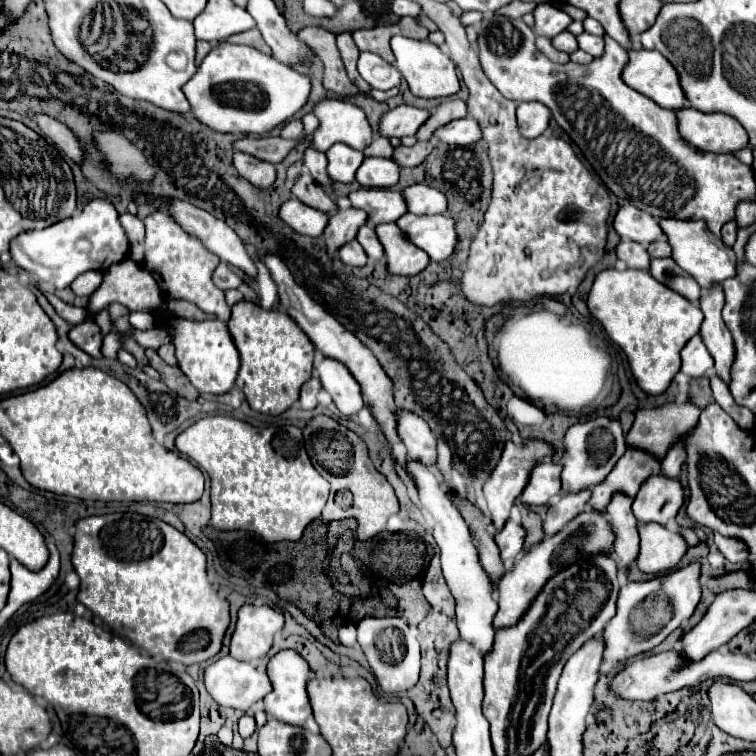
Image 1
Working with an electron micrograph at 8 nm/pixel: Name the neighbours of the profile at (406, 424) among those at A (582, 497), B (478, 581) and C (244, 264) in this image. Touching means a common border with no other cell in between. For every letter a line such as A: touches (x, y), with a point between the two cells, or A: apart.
A: apart
B: touches (421, 463)
C: apart

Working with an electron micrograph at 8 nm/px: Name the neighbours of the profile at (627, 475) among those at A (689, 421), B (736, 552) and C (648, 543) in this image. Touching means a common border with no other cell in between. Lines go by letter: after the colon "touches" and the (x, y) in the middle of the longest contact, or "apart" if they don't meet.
A: touches (645, 449)
B: apart
C: apart

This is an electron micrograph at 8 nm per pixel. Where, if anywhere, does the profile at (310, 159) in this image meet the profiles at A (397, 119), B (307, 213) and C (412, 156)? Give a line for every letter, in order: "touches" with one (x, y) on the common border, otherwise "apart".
A: apart
B: apart
C: apart

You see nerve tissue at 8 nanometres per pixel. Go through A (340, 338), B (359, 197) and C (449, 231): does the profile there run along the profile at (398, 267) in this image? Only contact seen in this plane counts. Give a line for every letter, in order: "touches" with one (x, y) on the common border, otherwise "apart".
A: apart
B: touches (386, 222)
C: touches (413, 242)

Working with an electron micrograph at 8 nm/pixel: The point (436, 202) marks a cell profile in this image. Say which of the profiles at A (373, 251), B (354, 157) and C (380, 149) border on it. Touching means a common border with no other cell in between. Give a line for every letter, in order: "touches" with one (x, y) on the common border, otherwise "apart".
A: apart
B: apart
C: apart

